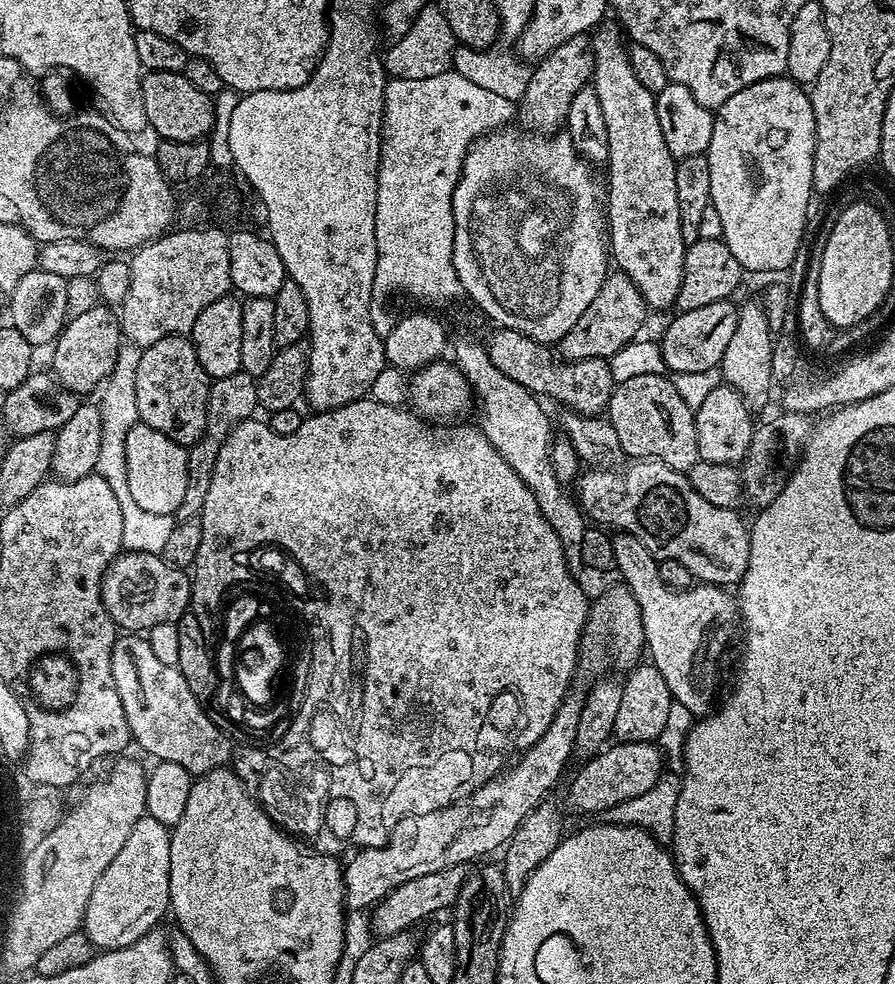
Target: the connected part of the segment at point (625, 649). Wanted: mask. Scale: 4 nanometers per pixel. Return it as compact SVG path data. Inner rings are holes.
M616 582L613 588L606 589L597 600L595 597L594 603L589 607L588 621L580 636L579 671L592 676L591 678L600 678L605 674L616 674L619 668L631 670L636 667L645 648L638 602L628 587Z

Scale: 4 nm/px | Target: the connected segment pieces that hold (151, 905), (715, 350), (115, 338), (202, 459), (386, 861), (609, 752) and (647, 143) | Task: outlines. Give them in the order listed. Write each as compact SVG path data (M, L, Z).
M145 815L134 822L130 838L98 878L90 902L86 902L82 931L93 949L125 948L153 931L170 908L170 842L169 825Z
M731 299L719 300L710 302L710 306L698 306L698 310L686 310L676 314L669 322L664 337L659 337L658 340L669 373L698 374L702 370L719 368L739 318L737 305L732 303Z
M98 302L90 310L71 317L65 323L51 349L53 352L50 371L66 390L77 394L92 391L95 393L114 370L114 362L120 353L121 343L119 315L109 305Z
M243 370L230 374L230 378L212 380L208 386L206 402L206 430L198 438L196 444L188 448L186 462L186 495L182 498L182 506L178 506L175 514L177 521L197 519L206 502L206 494L210 490L210 478L214 478L214 462L218 462L218 450L227 438L228 432L239 420L249 419L252 411L257 411L256 377Z
M575 694L565 696L563 702L558 706L558 714L554 714L554 722L550 722L546 734L542 734L542 738L538 738L538 742L534 742L534 746L523 749L519 753L520 761L513 768L505 767L500 775L485 782L481 788L475 788L465 800L457 800L449 808L437 808L435 812L423 812L420 816L403 816L392 828L388 842L381 848L361 848L353 851L354 854L349 858L348 864L346 860L343 865L345 909L349 913L360 912L363 908L371 909L396 887L402 886L404 882L425 877L429 873L446 870L447 867L468 866L481 858L491 857L488 856L491 852L499 853L518 830L519 824L546 799L550 793L548 791L559 782L560 775L563 774L564 767L568 764L568 759L573 759L578 714L583 705L583 699L579 695L577 697Z
M616 742L583 761L568 788L569 806L576 812L603 814L622 802L630 802L630 798L638 798L638 794L646 794L665 771L664 756L656 747L655 743Z
M615 23L607 24L597 27L591 33L594 70L590 81L590 87L600 99L602 115L606 118L606 134L610 134L610 150L606 165L606 243L615 267L634 282L647 307L652 310L668 307L671 309L682 286L686 247L682 230L678 226L678 185L674 182L678 161L670 154L666 138L662 138L662 126L658 126L655 95L646 90L642 82L638 82L638 77L630 66L629 45L622 39L621 29Z

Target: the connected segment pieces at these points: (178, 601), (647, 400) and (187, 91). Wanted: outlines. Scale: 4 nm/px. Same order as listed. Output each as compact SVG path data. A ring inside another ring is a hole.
M121 551L115 556L100 582L100 597L117 629L144 634L159 624L175 624L189 611L192 582L182 568L172 568L155 552Z
M641 374L617 383L608 403L606 419L614 426L625 457L657 460L685 474L697 462L694 409L682 402L682 394L678 394L675 383L667 375Z
M148 72L142 79L142 102L146 106L148 128L156 131L160 140L203 141L215 122L213 97L186 82L183 72Z

